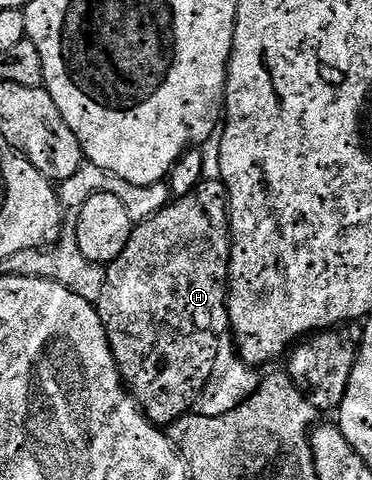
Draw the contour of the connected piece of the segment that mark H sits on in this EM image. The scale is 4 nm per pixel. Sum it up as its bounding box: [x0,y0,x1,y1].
[96,179,232,426]

